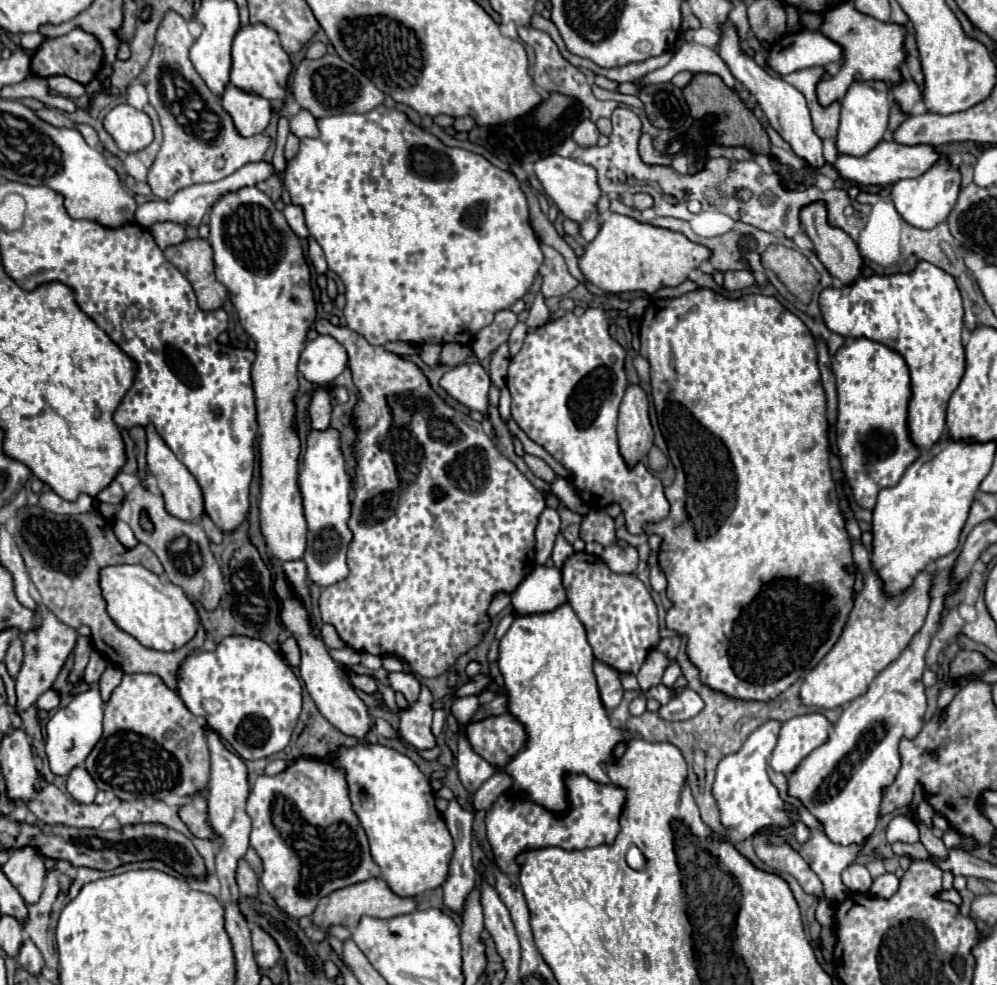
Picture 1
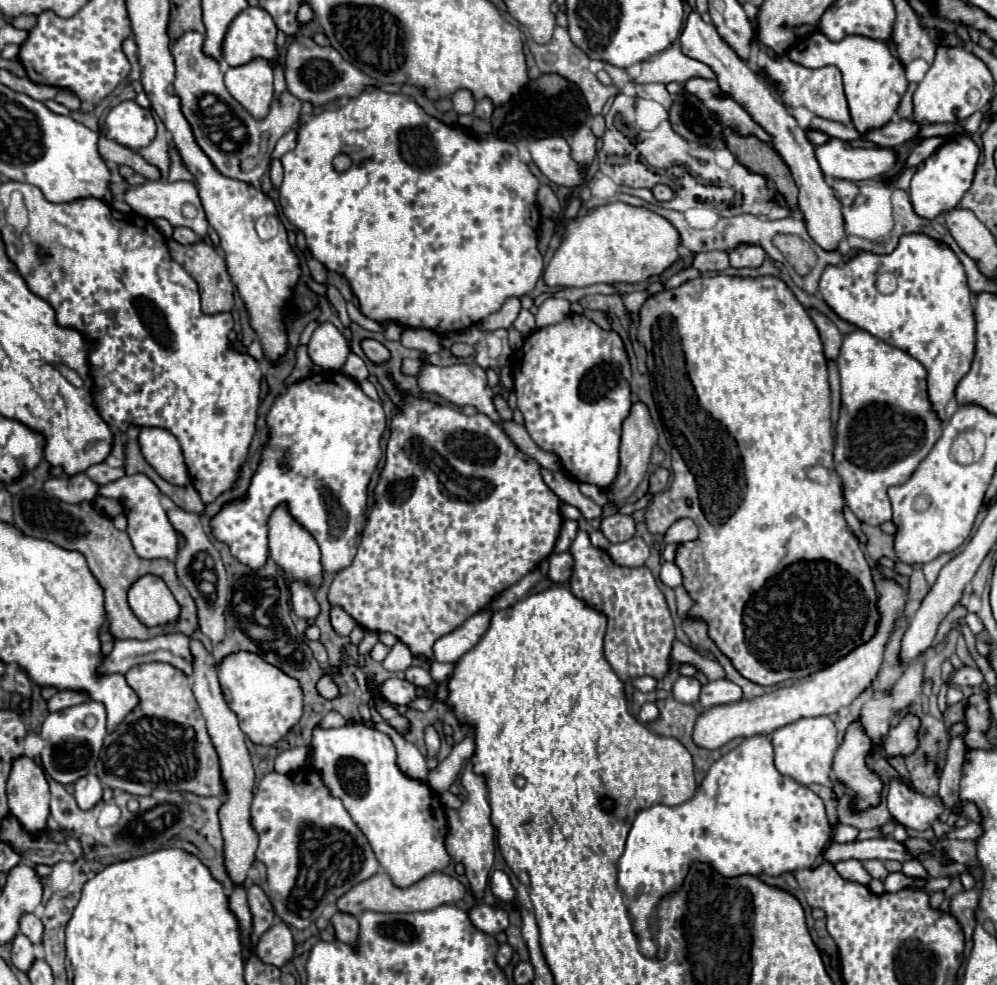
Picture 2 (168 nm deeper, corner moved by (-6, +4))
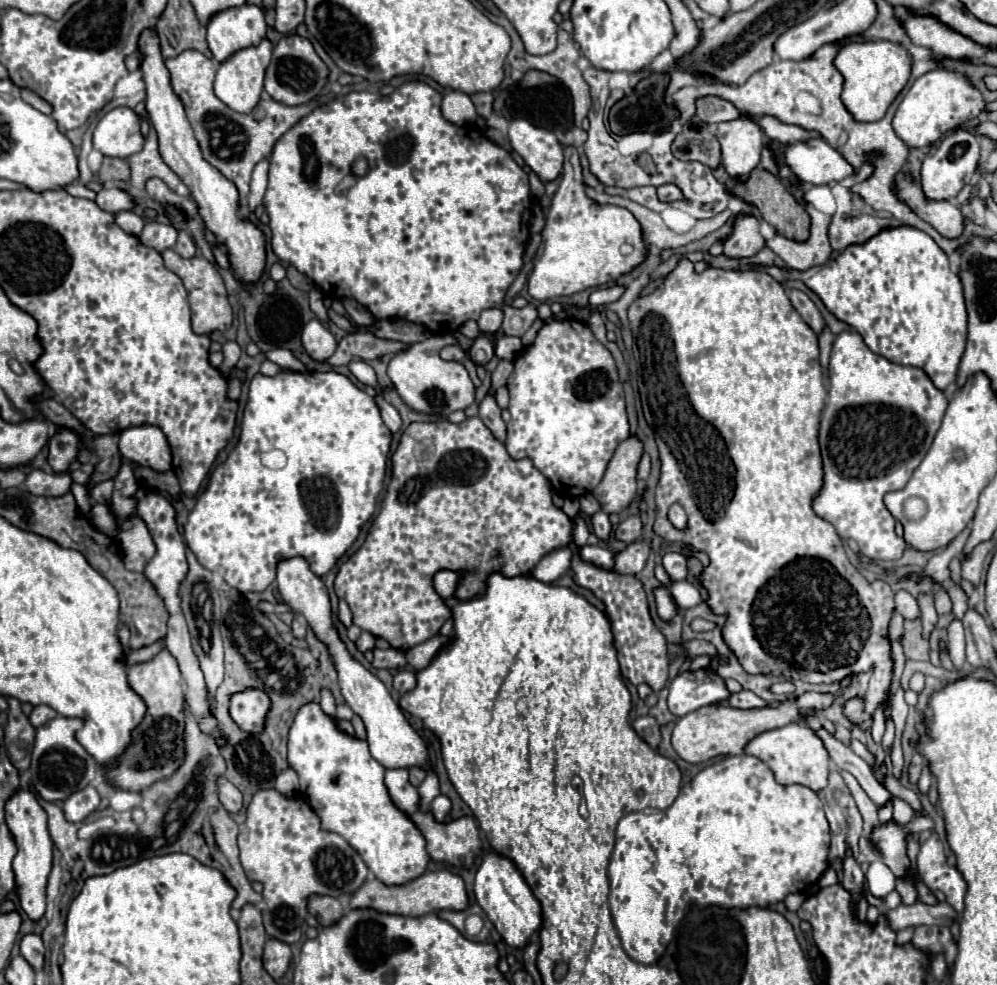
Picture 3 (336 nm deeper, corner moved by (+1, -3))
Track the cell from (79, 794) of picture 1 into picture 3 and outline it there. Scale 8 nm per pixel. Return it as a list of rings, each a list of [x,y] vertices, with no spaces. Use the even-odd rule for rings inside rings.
[[[86,786],[82,792],[74,792],[64,802],[66,820],[82,822],[86,816],[90,816],[98,808],[98,804],[100,804],[100,794],[92,786]]]

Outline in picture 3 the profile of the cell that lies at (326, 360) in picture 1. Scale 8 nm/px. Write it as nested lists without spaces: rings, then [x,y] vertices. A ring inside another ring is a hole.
[[[316,318],[306,322],[302,328],[302,346],[310,354],[310,358],[324,362],[328,360],[336,350],[336,340]]]

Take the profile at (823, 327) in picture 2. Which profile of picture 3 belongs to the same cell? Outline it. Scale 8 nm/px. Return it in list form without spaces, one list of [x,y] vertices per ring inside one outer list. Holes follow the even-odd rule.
[[[790,290],[790,302],[792,306],[798,310],[798,314],[804,318],[804,322],[816,332],[820,334],[820,330],[824,328],[824,320],[818,312],[818,308],[814,306],[814,302],[802,292],[802,290]]]

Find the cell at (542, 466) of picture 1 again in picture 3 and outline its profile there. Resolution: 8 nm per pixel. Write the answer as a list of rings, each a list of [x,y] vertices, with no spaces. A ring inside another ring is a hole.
[[[486,394],[484,400],[478,404],[478,416],[490,428],[490,432],[494,434],[496,440],[500,440],[500,442],[506,440],[506,424],[500,418],[500,406],[496,404],[492,394]]]

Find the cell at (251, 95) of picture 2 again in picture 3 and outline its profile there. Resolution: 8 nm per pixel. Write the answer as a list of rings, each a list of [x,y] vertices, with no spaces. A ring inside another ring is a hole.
[[[264,38],[258,46],[250,46],[250,48],[242,48],[238,52],[234,52],[228,60],[224,60],[218,68],[216,74],[216,82],[214,82],[214,92],[216,96],[232,110],[248,114],[254,110],[254,106],[260,100],[262,94],[262,84],[264,84],[264,72],[266,72],[266,64],[270,62],[272,56],[272,42],[268,38]]]

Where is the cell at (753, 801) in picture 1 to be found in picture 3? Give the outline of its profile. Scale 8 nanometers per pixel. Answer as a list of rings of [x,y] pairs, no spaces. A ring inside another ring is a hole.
[[[738,754],[738,756],[730,756],[724,758],[712,766],[706,766],[704,770],[700,770],[686,786],[682,786],[678,798],[674,800],[674,804],[666,810],[658,810],[658,812],[630,812],[626,814],[620,822],[618,822],[618,830],[616,830],[616,846],[610,858],[610,866],[608,866],[608,878],[610,878],[610,912],[612,912],[612,922],[618,930],[618,938],[622,942],[624,952],[640,962],[640,964],[654,964],[666,950],[666,946],[670,944],[670,940],[674,938],[674,930],[676,926],[682,922],[682,918],[690,912],[690,902],[696,904],[698,908],[708,908],[708,906],[720,906],[720,908],[768,908],[770,904],[782,902],[788,894],[792,892],[800,892],[804,894],[812,884],[818,882],[818,878],[822,876],[822,872],[828,868],[828,850],[830,850],[830,828],[828,828],[828,820],[824,816],[824,808],[822,802],[818,798],[818,794],[806,786],[780,786],[774,780],[772,770],[762,764],[756,756],[748,756],[748,754]]]

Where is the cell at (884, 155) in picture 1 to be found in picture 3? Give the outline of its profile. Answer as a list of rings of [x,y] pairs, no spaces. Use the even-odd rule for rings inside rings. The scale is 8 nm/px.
[[[820,138],[784,144],[782,160],[804,184],[832,184],[854,174],[850,172],[850,164],[842,160],[842,154],[834,152],[834,148]]]

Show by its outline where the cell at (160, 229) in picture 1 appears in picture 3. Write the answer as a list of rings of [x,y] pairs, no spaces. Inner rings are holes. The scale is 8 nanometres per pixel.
[[[180,230],[180,236],[178,236],[178,242],[176,242],[174,250],[176,250],[182,258],[192,258],[192,256],[196,256],[196,244],[192,242],[192,238],[190,238],[184,230]]]

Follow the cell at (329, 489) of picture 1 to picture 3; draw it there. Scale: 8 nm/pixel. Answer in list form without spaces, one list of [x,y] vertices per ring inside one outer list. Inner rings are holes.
[[[330,370],[330,372],[278,372],[276,376],[256,374],[250,380],[250,386],[248,386],[248,400],[246,400],[242,422],[240,422],[238,444],[232,448],[228,458],[222,464],[216,466],[216,470],[212,472],[212,476],[210,476],[210,480],[206,484],[206,490],[196,498],[196,504],[194,504],[192,512],[188,514],[188,522],[184,524],[184,540],[186,540],[188,548],[194,552],[194,556],[198,558],[198,562],[206,570],[222,574],[222,578],[228,582],[228,586],[236,588],[240,594],[264,592],[276,580],[276,566],[282,560],[296,558],[296,556],[302,556],[310,564],[310,570],[316,576],[324,576],[336,566],[336,562],[344,556],[344,552],[354,544],[354,540],[360,534],[362,524],[368,522],[370,516],[376,510],[378,494],[384,488],[390,444],[392,444],[392,432],[382,422],[380,408],[378,408],[374,396],[360,390],[348,376],[338,374],[334,370]],[[270,450],[282,450],[286,454],[286,466],[284,468],[270,470],[270,468],[266,468],[262,464],[260,456],[264,452],[270,452]]]

